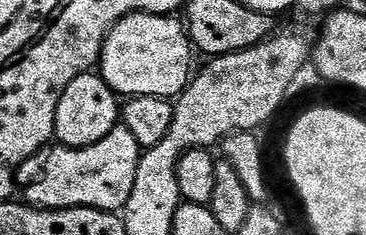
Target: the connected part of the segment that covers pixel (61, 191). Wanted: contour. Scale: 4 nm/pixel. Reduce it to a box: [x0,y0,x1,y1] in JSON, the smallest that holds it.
[24,126,143,214]

